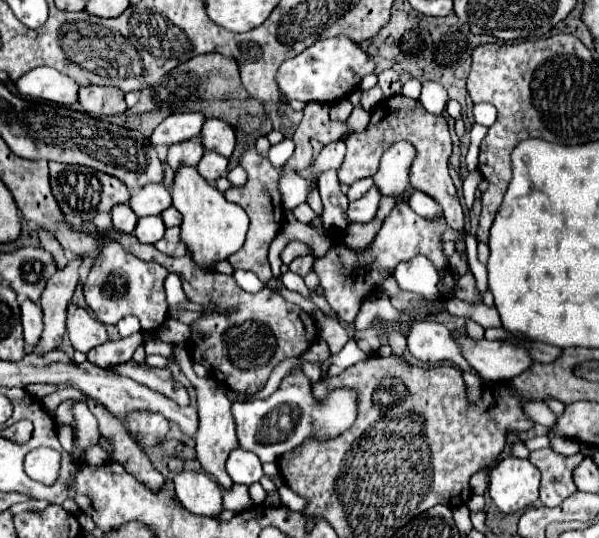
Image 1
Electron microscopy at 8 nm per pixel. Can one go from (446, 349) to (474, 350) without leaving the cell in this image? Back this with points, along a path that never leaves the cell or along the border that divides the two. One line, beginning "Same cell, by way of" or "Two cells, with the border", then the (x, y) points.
Two cells, with the border (450, 332), (450, 336), (457, 344), (461, 355), (463, 355), (465, 361), (469, 363), (469, 367), (477, 375)

